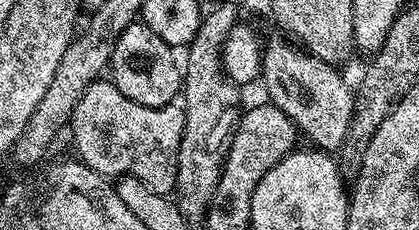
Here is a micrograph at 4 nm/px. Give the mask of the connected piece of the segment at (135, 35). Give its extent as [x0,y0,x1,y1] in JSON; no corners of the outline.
[109,22,183,108]

